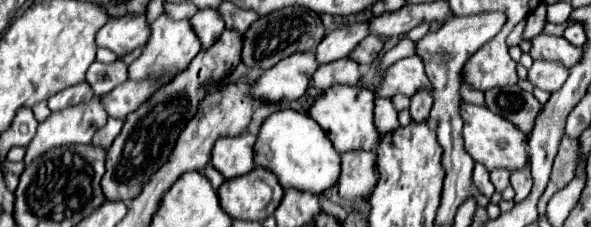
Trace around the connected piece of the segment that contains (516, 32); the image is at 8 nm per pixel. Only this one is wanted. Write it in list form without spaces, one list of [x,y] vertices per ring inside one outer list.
[[[523,19],[520,21],[513,29],[513,31],[510,33],[510,35],[507,37],[506,42],[508,43],[509,47],[519,45],[523,38],[523,32],[526,26],[526,20]]]

